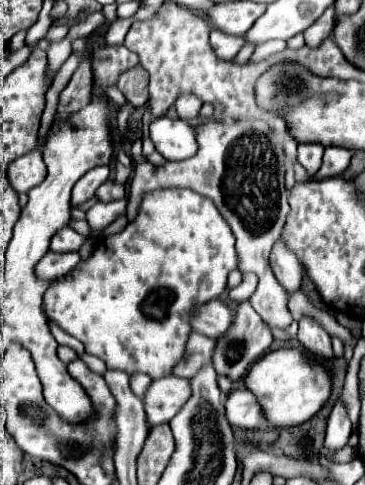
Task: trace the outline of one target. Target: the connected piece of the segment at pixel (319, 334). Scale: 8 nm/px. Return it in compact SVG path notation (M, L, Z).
M303 316L299 320L299 334L297 340L315 356L323 356L323 358L333 358L333 350L331 350L331 338L325 332L325 328L315 322L311 316Z

